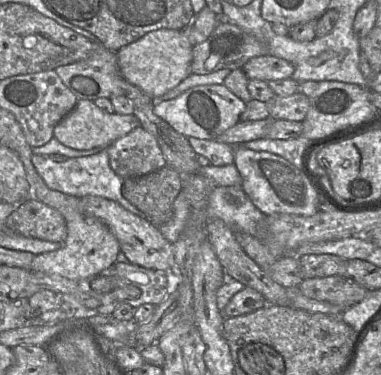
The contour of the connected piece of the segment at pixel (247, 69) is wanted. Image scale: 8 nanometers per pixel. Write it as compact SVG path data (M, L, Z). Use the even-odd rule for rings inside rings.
M269 54L253 57L242 67L243 72L249 79L266 82L291 79L294 69L294 65L289 61Z

